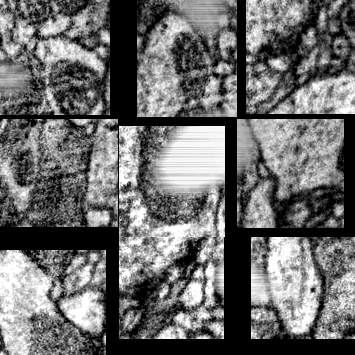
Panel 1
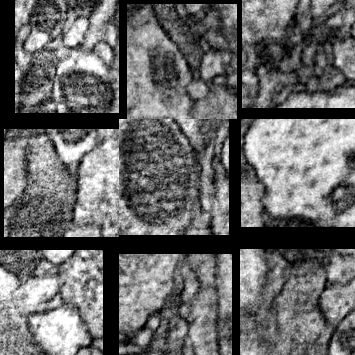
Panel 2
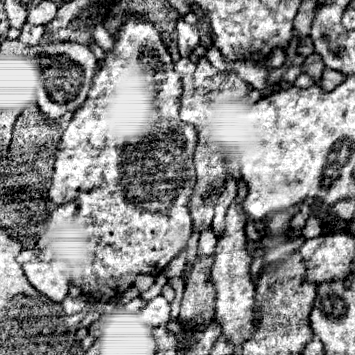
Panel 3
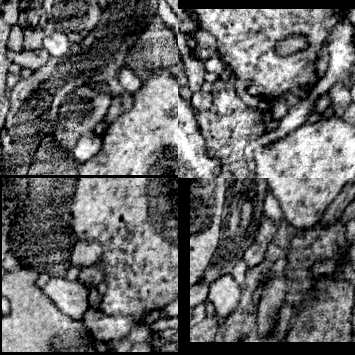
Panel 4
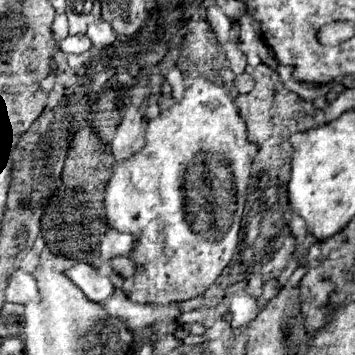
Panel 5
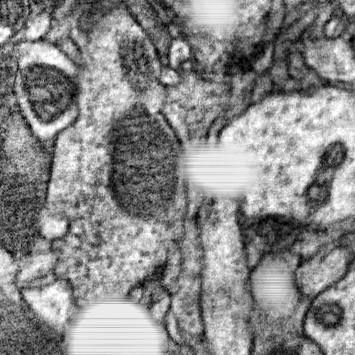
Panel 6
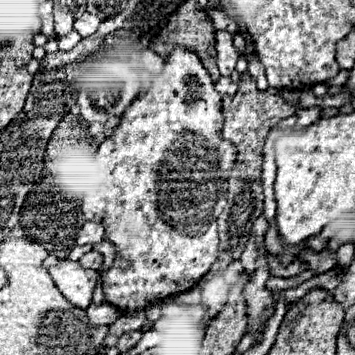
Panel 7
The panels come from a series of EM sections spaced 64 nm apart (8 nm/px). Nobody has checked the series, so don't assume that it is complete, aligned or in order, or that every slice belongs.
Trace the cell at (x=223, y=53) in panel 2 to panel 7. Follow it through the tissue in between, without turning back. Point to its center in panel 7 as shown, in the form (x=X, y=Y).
(x=227, y=56)

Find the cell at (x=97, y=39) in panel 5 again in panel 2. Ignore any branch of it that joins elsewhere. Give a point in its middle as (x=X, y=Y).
(x=76, y=34)

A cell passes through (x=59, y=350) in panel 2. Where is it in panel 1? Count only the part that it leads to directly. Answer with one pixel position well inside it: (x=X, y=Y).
(x=87, y=310)

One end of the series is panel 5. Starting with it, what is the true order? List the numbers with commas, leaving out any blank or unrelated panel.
5, 4, 7, 3, 1, 6, 2

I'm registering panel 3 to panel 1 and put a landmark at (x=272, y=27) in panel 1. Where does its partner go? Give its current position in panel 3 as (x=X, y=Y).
(x=243, y=34)

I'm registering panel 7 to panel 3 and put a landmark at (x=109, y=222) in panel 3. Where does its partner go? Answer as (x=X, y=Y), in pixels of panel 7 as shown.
(x=139, y=234)

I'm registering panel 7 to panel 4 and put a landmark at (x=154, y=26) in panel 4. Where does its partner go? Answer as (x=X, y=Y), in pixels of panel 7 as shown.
(x=187, y=19)

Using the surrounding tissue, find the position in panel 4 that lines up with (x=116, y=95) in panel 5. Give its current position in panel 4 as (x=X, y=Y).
(x=76, y=108)

